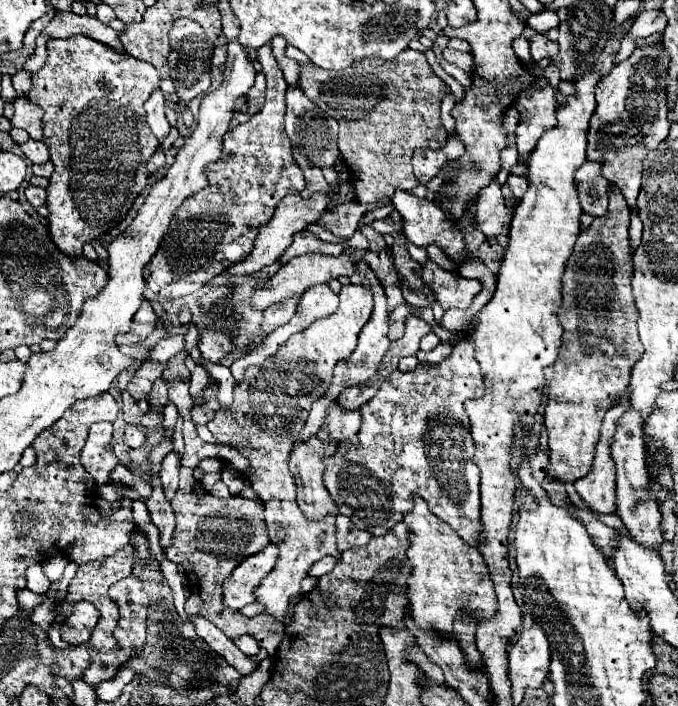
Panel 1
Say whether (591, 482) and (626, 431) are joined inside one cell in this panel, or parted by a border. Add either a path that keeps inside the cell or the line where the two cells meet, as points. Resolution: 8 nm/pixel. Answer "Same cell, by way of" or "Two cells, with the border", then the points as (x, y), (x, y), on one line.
Two cells, with the border (615, 512), (617, 509), (616, 462), (613, 460), (612, 445), (616, 434), (617, 422), (624, 417), (625, 412), (630, 407)

